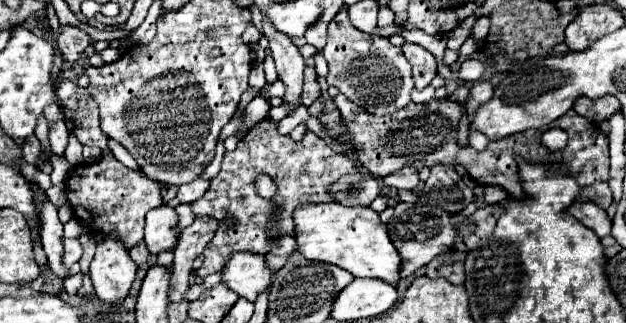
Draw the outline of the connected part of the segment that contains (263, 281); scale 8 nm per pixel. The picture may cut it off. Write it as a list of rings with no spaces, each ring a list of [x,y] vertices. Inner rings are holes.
[[[235,252],[221,270],[221,282],[235,294],[255,302],[269,286],[269,268],[265,268],[265,258],[261,254]]]

